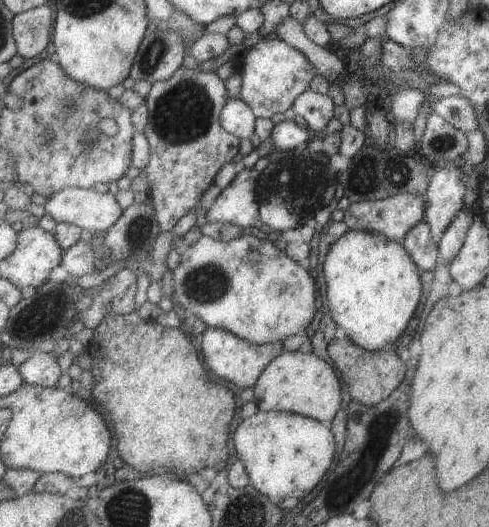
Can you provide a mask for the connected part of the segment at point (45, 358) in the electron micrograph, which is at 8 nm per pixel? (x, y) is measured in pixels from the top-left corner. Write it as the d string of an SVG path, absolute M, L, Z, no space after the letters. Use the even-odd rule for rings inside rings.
M35 353L18 368L26 383L43 387L55 387L64 374L55 353Z

